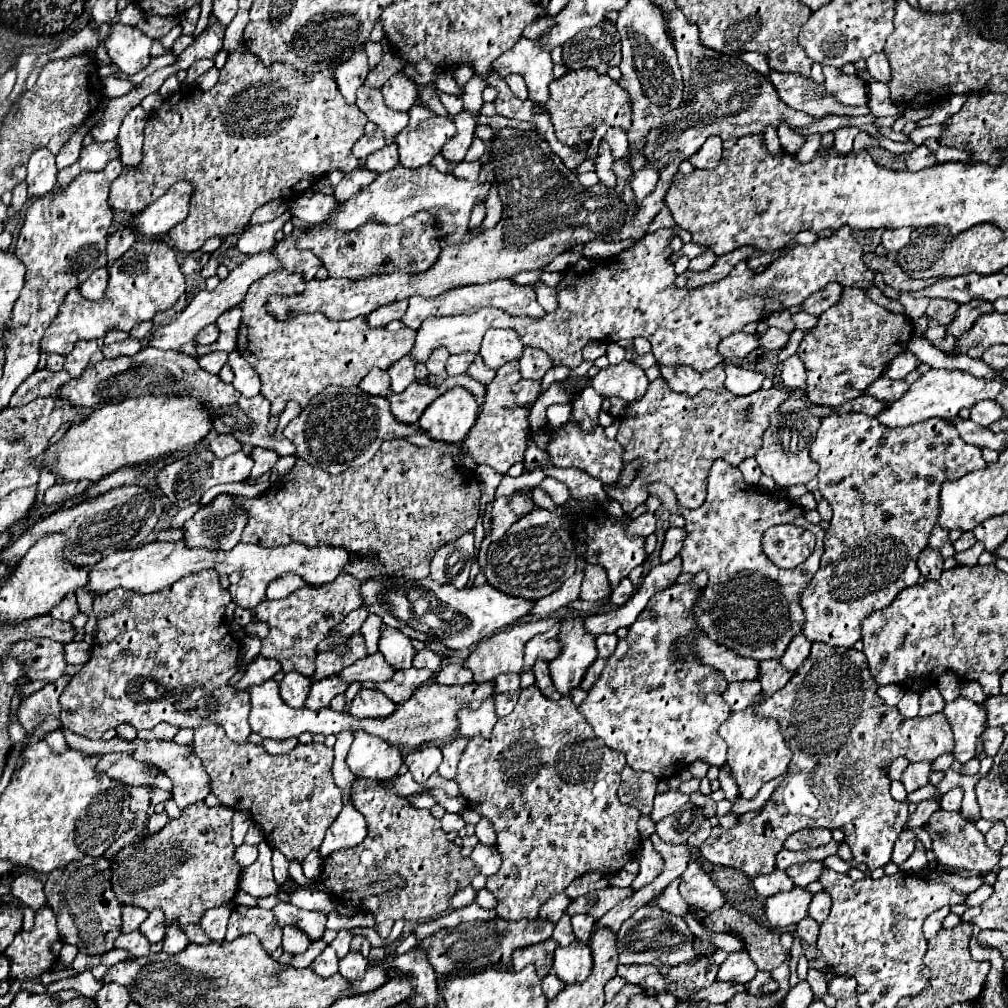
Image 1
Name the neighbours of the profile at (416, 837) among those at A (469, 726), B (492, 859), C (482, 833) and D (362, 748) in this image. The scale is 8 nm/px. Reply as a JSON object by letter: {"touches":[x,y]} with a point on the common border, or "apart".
{"A":"apart","B":{"touches":[475,863]},"C":"apart","D":{"touches":[372,778]}}

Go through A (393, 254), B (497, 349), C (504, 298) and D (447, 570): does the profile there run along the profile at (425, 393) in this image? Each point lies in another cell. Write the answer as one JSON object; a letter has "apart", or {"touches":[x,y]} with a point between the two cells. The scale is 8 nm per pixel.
{"A":"apart","B":"apart","C":"apart","D":"apart"}

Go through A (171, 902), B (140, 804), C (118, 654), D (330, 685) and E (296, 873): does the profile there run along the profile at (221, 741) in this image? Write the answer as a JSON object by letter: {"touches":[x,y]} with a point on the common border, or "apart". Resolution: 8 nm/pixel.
{"A":{"touches":[228,806]},"B":"apart","C":{"touches":[224,730]},"D":"apart","E":{"touches":[296,861]}}

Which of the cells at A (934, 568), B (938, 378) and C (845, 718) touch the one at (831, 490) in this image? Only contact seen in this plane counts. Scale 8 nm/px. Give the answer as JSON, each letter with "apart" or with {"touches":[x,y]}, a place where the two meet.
{"A":{"touches":[917,560]},"B":{"touches":[911,424]},"C":{"touches":[832,646]}}

